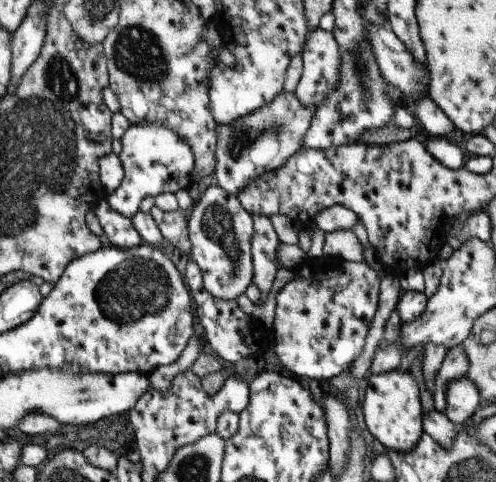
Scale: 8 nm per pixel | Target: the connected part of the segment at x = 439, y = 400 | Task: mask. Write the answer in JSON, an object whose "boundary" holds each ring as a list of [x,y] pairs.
{"boundary":[[[457,344],[446,349],[439,370],[435,372],[432,400],[434,409],[443,413],[445,408],[445,383],[462,377],[467,372],[467,356],[464,349]]]}

